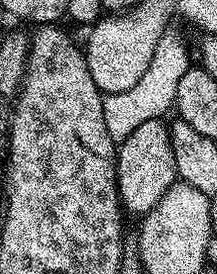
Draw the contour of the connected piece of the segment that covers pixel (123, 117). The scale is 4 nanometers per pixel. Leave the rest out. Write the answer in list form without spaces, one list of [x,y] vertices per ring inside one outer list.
[[[163,37],[156,45],[152,59],[148,61],[148,69],[144,69],[144,77],[140,77],[140,81],[136,81],[132,89],[103,94],[104,125],[108,128],[108,137],[112,137],[115,144],[120,144],[124,137],[128,137],[128,133],[144,125],[144,121],[162,119],[165,111],[169,112],[173,108],[176,85],[180,85],[180,77],[184,77],[184,73],[191,66],[189,53],[180,44],[169,43],[169,38]]]

